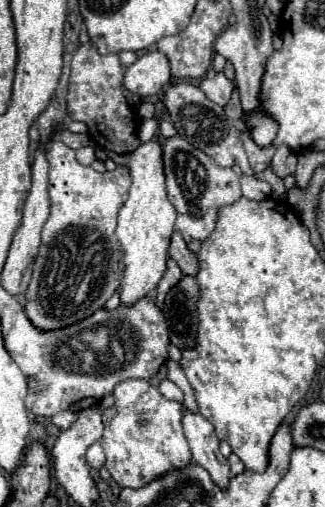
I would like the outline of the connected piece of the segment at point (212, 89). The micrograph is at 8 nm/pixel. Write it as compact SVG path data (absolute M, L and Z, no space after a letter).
M217 73L217 75L211 77L211 79L209 79L209 77L201 79L199 87L201 87L201 91L203 91L211 101L215 101L217 105L225 105L225 103L229 101L231 93L233 93L233 83L225 77L225 73Z

